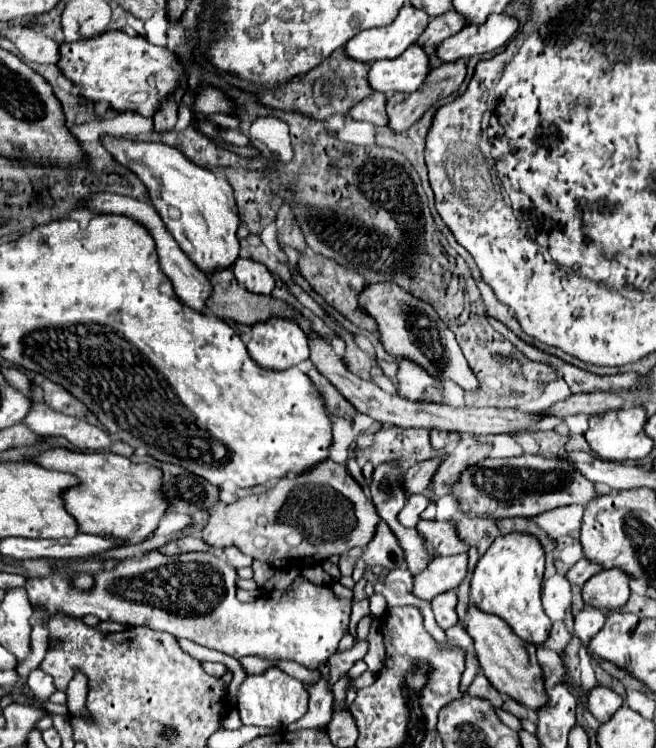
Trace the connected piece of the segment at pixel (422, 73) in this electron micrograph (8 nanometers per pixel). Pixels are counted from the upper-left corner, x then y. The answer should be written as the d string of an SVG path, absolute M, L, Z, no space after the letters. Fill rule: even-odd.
M412 44L400 58L378 60L368 72L368 84L372 90L388 92L414 92L428 76L428 56L416 44Z

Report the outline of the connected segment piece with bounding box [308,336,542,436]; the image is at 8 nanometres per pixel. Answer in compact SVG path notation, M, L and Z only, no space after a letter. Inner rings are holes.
M312 336L308 340L310 344L310 360L314 362L314 366L318 368L318 372L322 376L326 376L330 380L332 386L338 388L338 392L362 414L368 414L370 418L374 418L381 424L383 430L387 430L392 426L400 428L426 428L426 430L444 430L444 432L458 432L458 434L484 434L484 436L494 436L494 434L502 434L502 432L516 432L522 426L534 424L538 422L542 416L536 412L518 412L518 410L498 410L498 408L454 408L448 404L428 404L428 402L412 402L406 398L400 398L396 394L388 394L384 390L380 390L376 384L360 380L358 376L354 376L346 364L342 362L342 358L336 356L336 352L332 350L330 342L322 336Z

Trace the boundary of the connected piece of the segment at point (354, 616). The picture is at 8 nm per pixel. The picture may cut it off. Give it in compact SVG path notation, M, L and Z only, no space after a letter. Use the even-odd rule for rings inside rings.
M369 597L365 598L361 602L355 602L352 606L352 612L350 617L350 629L349 633L354 638L354 642L358 642L356 638L356 626L358 622L364 617L370 614Z

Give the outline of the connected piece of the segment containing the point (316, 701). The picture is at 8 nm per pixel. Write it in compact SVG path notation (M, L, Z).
M320 676L320 680L316 680L314 684L304 684L304 688L308 690L310 708L308 708L308 714L302 720L288 725L287 730L290 732L302 730L302 728L322 730L322 728L328 726L328 722L332 718L334 694L328 686L328 678Z

